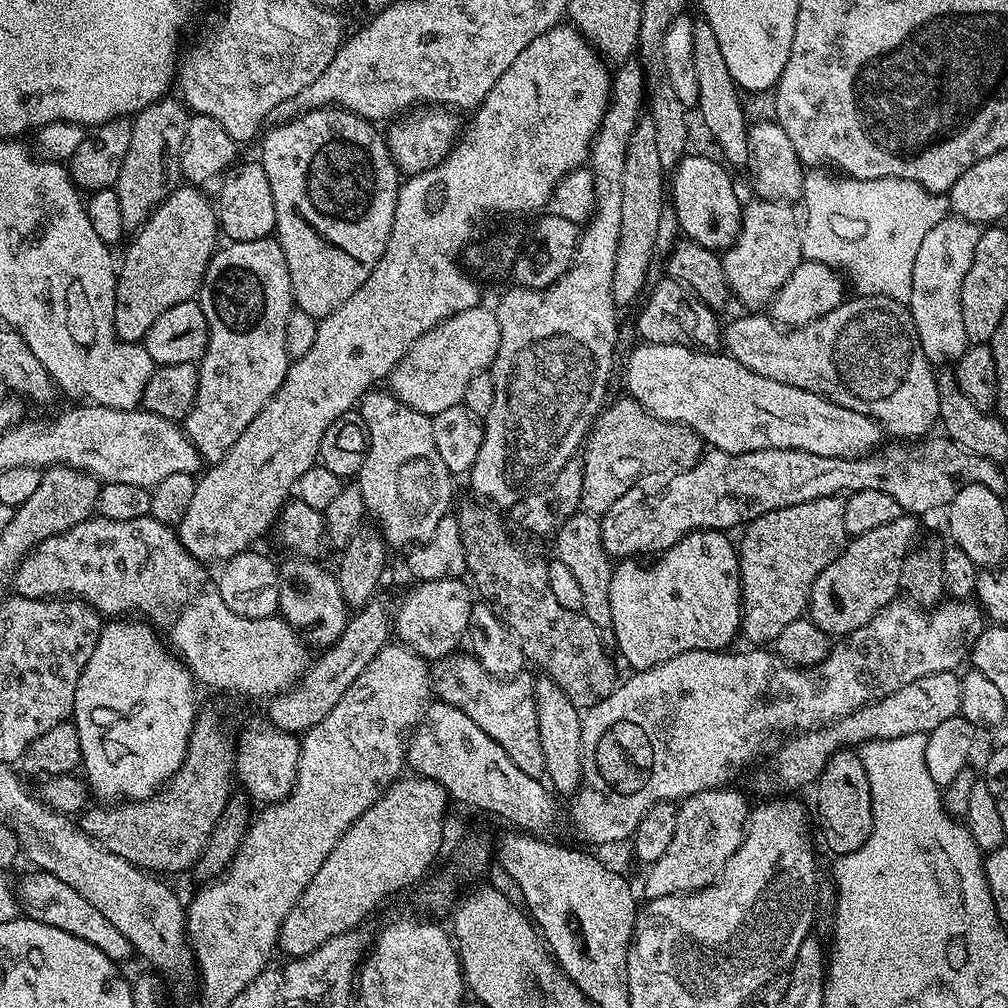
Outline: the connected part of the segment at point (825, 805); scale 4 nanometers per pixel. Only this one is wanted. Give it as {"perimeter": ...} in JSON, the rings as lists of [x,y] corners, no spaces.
{"perimeter":[[[852,750],[835,752],[826,762],[820,772],[820,779],[815,781],[816,788],[816,816],[820,819],[820,832],[824,835],[824,844],[833,852],[833,857],[839,858],[846,854],[854,854],[870,838],[872,829],[872,795],[870,782],[866,778],[866,770],[862,766],[859,755]]]}

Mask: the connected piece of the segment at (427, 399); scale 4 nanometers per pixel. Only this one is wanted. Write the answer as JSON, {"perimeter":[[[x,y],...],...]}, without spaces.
{"perimeter":[[[491,307],[467,308],[448,320],[431,328],[422,338],[412,344],[412,348],[396,363],[390,375],[391,395],[407,408],[429,418],[440,411],[459,405],[464,391],[476,372],[485,371],[496,358],[500,345],[500,331],[496,313]]]}

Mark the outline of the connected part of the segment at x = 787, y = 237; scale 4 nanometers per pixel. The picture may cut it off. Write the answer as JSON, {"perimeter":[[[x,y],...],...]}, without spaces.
{"perimeter":[[[757,199],[743,209],[736,242],[722,256],[728,291],[744,310],[767,309],[802,259],[802,228],[793,209],[784,202]]]}

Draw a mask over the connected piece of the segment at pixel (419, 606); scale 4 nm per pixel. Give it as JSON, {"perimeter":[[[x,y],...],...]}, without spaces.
{"perimeter":[[[428,578],[417,583],[420,584],[417,588],[410,589],[400,609],[394,612],[395,639],[428,662],[440,662],[453,655],[459,649],[456,647],[460,640],[462,644],[465,639],[474,605],[473,593],[469,585],[464,585],[462,581],[460,578]]]}

